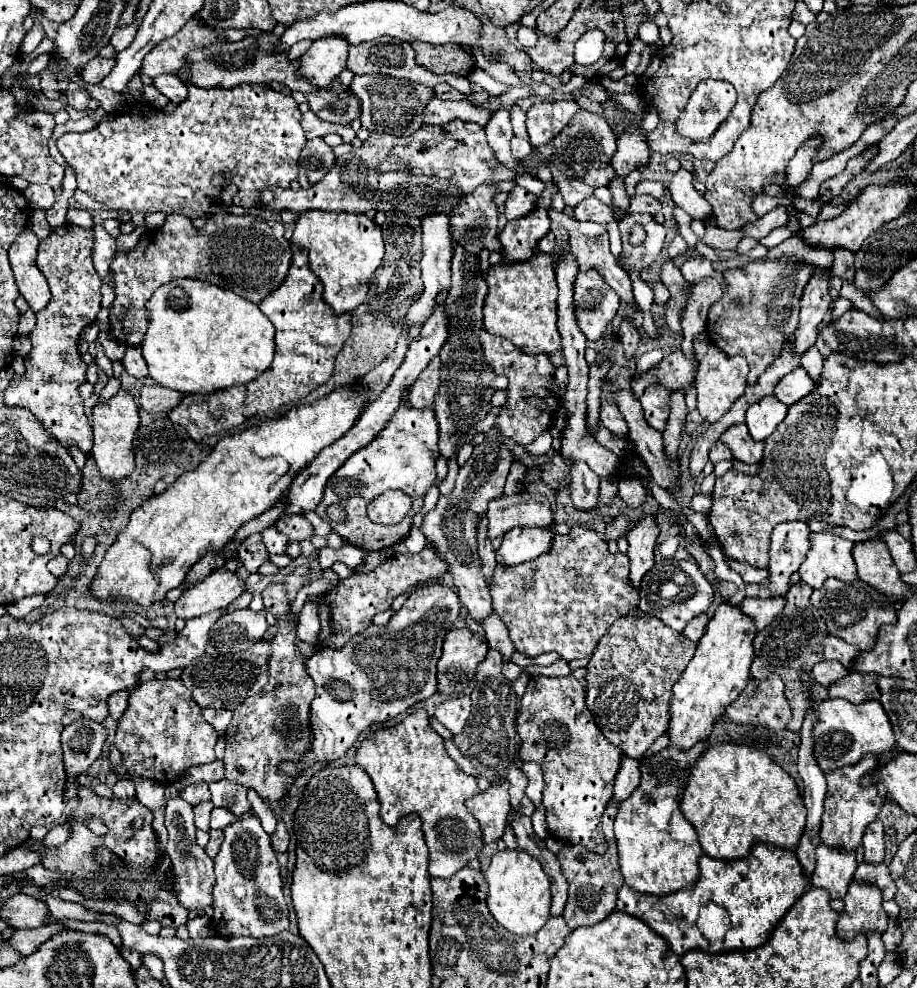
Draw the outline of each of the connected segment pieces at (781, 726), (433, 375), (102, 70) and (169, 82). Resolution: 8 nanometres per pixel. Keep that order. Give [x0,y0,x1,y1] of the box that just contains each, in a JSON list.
[[727,674,789,730],[409,356,441,408],[81,56,115,84],[155,74,187,104]]

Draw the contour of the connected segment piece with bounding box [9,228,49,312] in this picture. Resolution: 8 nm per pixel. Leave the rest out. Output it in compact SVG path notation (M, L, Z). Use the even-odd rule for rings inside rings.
M25 228L19 238L9 248L9 262L19 286L21 296L27 300L29 308L39 312L49 302L49 286L41 270L35 266L39 238L31 228Z

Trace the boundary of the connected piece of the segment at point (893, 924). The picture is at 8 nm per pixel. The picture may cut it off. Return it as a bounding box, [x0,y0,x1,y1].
[883,920,901,952]

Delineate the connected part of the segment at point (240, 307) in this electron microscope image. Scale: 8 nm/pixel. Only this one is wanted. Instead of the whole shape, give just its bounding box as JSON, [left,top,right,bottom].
[141,278,275,394]

